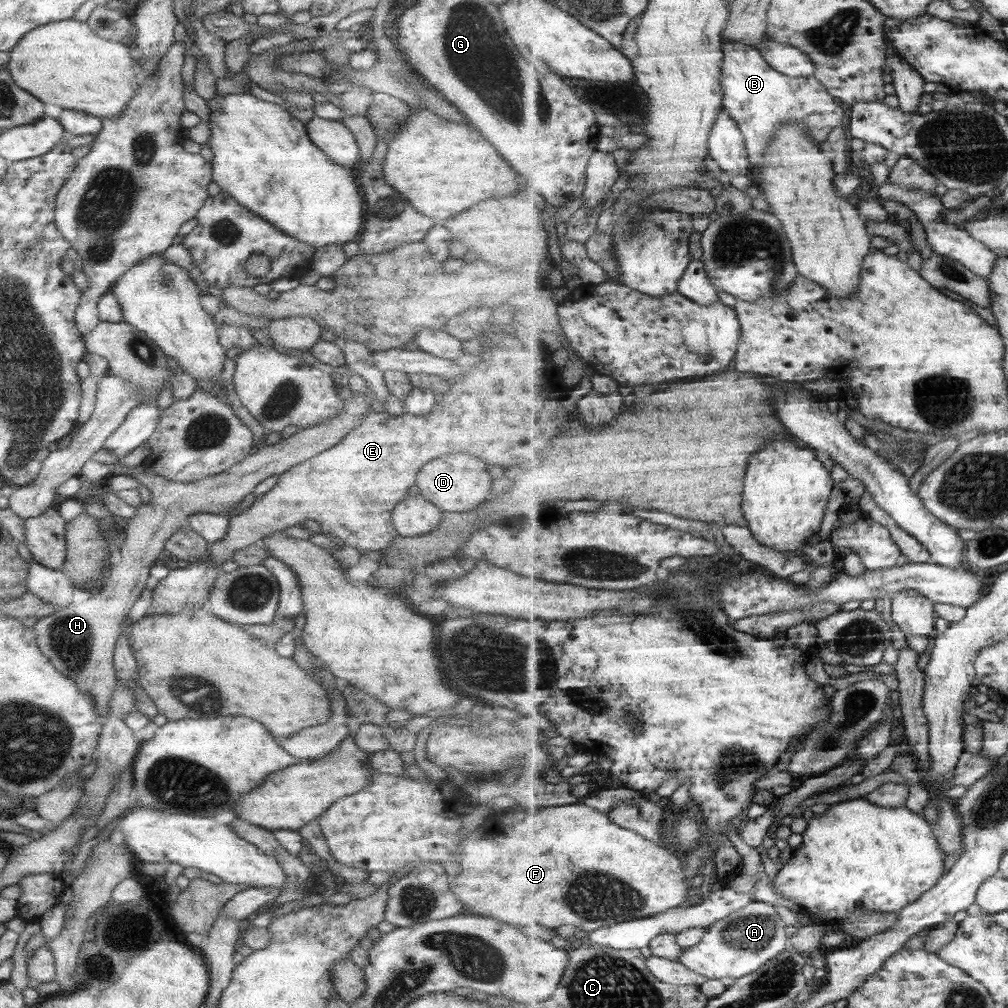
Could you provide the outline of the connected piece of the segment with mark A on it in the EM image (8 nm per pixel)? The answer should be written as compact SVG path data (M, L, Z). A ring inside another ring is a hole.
M753 900L739 912L735 911L713 926L707 928L707 934L700 944L692 950L685 949L680 962L685 967L707 976L709 980L721 978L741 979L743 976L757 972L768 961L773 961L785 952L789 938L785 934L785 922L777 914L775 905ZM723 936L725 936L725 956L723 956Z

